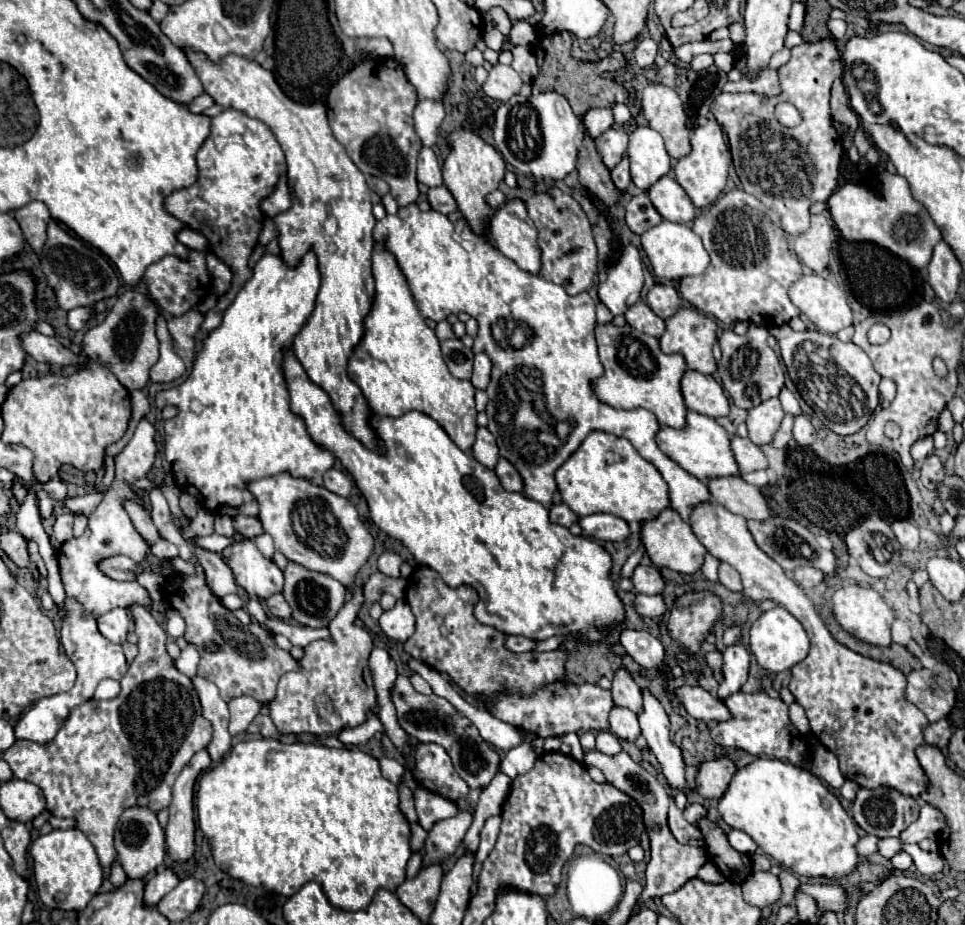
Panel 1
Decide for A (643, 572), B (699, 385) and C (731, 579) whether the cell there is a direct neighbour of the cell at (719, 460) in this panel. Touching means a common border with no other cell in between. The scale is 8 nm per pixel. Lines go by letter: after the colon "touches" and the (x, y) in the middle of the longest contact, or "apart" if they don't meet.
A: apart
B: touches (702, 414)
C: apart

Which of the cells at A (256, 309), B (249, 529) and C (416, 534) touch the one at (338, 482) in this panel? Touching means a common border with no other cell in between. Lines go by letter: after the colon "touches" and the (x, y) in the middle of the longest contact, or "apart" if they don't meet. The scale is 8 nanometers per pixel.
A: touches (325, 472)
B: apart
C: touches (347, 473)

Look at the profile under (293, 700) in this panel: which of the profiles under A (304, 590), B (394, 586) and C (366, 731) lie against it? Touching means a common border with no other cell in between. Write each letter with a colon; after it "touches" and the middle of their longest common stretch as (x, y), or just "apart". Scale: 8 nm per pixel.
A: touches (336, 613)
B: touches (363, 596)
C: touches (359, 724)

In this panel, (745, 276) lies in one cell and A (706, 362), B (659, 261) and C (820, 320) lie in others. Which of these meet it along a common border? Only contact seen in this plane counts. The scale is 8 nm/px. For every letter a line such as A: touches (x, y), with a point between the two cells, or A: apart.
A: touches (703, 312)
B: touches (706, 252)
C: touches (790, 298)

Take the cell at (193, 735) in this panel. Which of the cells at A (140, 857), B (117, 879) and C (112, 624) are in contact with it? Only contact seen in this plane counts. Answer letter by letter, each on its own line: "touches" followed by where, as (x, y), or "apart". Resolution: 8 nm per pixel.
A: touches (118, 821)
B: touches (110, 869)
C: touches (129, 617)

